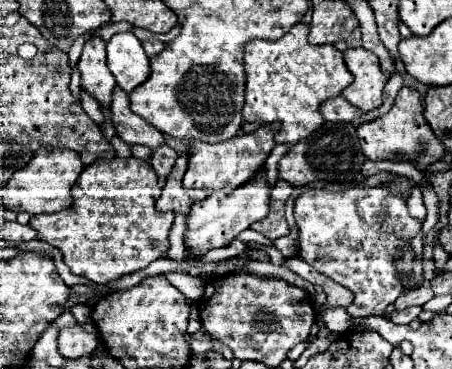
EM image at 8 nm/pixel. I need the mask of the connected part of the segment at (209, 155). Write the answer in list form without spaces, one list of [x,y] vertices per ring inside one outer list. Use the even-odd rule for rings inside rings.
[[[267,123],[255,129],[253,133],[235,135],[233,139],[217,145],[207,145],[201,141],[193,141],[189,145],[189,163],[187,173],[183,177],[185,189],[205,189],[205,191],[223,191],[231,193],[235,187],[247,183],[265,163],[271,149],[275,147],[273,135],[279,131],[277,123]]]

